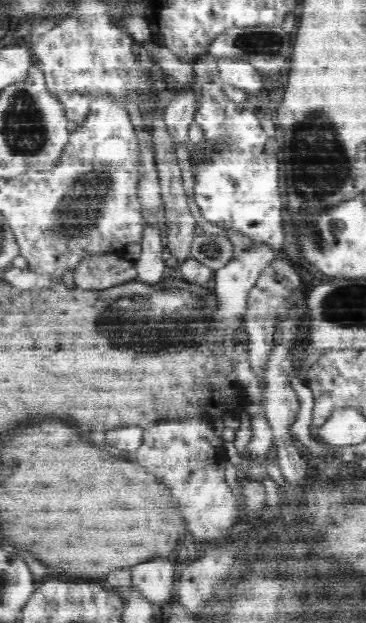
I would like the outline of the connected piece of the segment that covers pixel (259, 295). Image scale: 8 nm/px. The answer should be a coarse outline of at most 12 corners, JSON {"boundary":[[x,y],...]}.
{"boundary":[[276,257],[248,295],[249,364],[260,375],[274,324],[299,286],[290,261]]}

